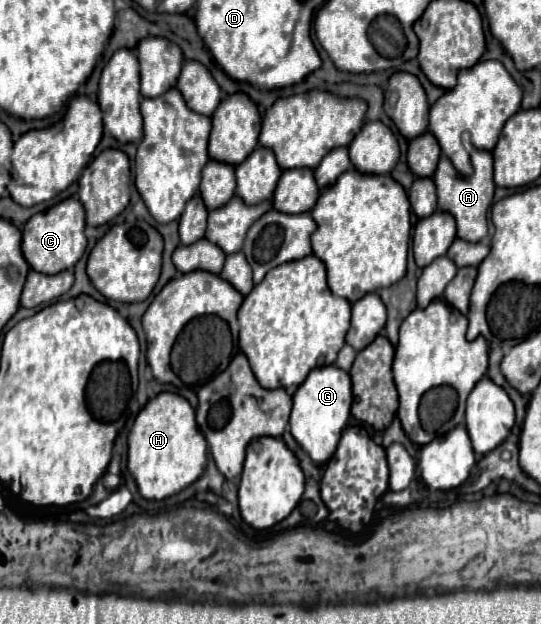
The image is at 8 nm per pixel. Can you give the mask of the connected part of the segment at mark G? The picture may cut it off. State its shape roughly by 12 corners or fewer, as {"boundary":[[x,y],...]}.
{"boundary":[[313,369],[295,391],[289,431],[325,465],[347,427],[351,377]]}

